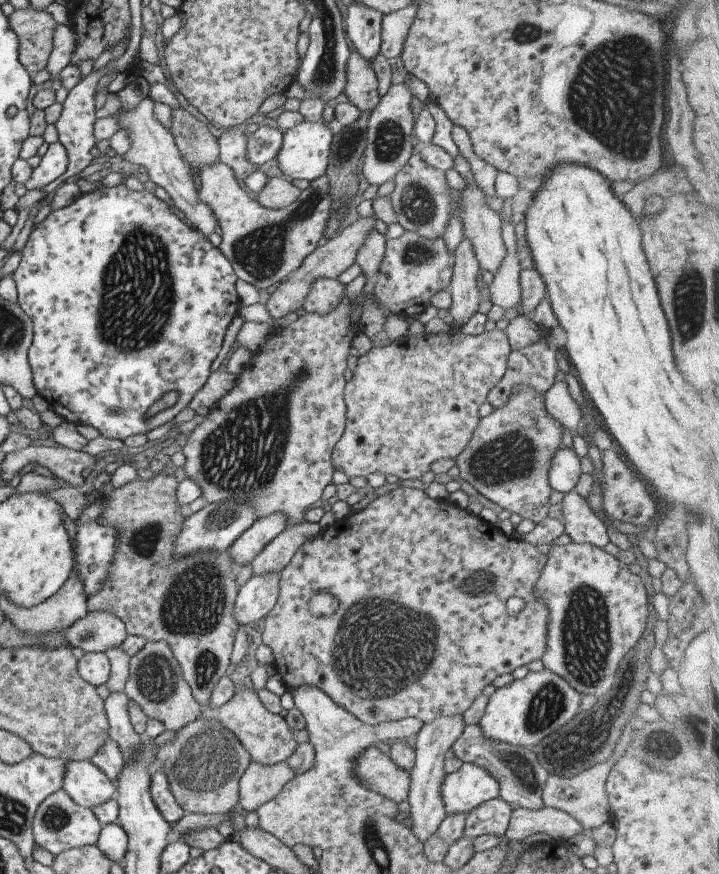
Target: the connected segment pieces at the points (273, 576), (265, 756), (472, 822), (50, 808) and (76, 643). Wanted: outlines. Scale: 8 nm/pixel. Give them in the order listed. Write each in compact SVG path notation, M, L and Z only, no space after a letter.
M280 572L251 575L249 580L238 588L233 604L236 622L252 627L258 619L265 617L276 604L279 593Z
M245 689L234 693L234 696L222 706L201 710L199 720L217 720L221 727L233 734L253 763L273 765L285 761L291 757L298 746L284 718L268 712L256 698L255 690L252 692Z
M499 797L479 804L466 814L463 837L477 838L480 835L498 835L505 841L504 833L515 806Z
M62 789L48 795L37 808L32 819L32 838L35 844L55 857L61 852L80 848L84 845L95 845L100 836L102 825L93 815L91 809L74 804Z
M89 611L78 619L66 633L69 646L77 647L84 653L104 653L106 649L120 646L126 638L123 622L108 611Z

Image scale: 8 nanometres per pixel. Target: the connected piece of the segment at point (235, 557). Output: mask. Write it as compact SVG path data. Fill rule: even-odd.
M272 513L256 519L230 546L228 554L235 567L251 563L252 559L276 535L286 528L286 516L283 513Z

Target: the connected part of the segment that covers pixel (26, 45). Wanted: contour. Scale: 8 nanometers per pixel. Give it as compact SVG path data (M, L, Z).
M15 9L8 16L10 29L19 42L18 62L34 76L46 66L53 47L55 20L45 9Z

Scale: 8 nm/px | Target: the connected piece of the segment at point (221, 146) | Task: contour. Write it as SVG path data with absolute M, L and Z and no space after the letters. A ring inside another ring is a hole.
M243 126L225 129L216 140L219 162L225 164L240 183L257 170L258 165L246 157L248 138L243 129Z

